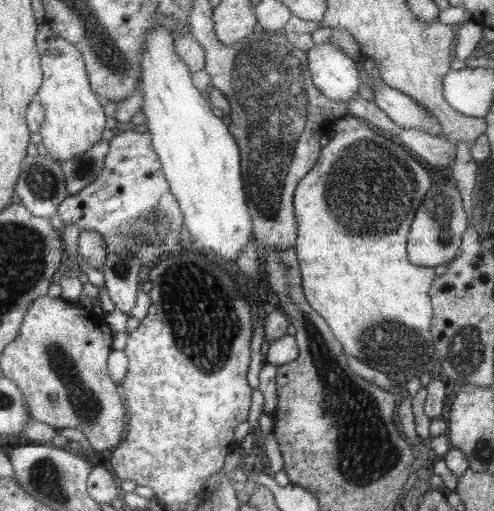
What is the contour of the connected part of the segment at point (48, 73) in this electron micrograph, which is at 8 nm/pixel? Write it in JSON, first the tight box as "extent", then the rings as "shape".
{"extent":[35,27,105,163],"shape":[[[43,27],[42,36],[36,40],[38,53],[41,55],[42,85],[38,89],[35,99],[45,111],[45,118],[39,126],[41,143],[51,159],[59,163],[79,156],[87,149],[99,143],[105,115],[101,105],[97,103],[95,92],[91,93],[83,59],[80,50],[73,47],[73,43],[57,37],[53,32]]]}

